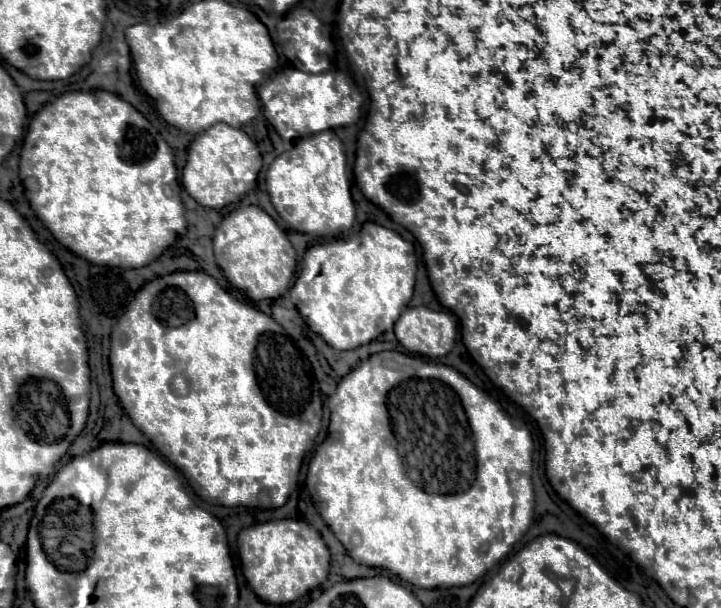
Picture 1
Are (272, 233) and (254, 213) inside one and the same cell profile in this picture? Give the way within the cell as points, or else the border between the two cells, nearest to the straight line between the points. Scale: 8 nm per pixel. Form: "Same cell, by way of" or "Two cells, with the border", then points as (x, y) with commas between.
Same cell, by way of (263, 225)

